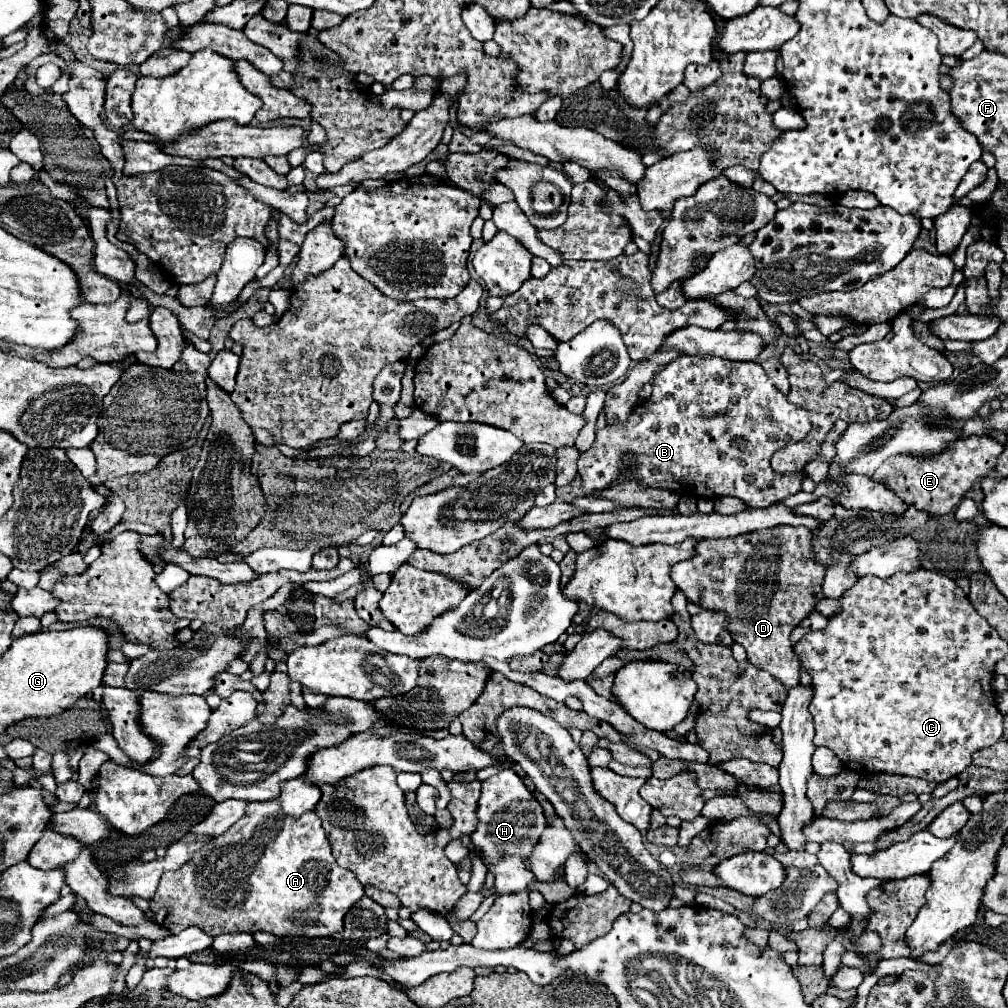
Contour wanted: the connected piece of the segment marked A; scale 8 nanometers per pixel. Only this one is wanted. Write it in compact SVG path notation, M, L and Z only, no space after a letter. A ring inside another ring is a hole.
M275 800L251 802L247 814L235 826L217 836L211 846L195 852L193 860L175 872L161 876L155 896L149 900L153 920L163 924L171 934L189 926L199 926L217 936L223 932L269 932L275 936L327 938L343 930L343 918L355 902L365 896L365 888L357 878L341 868L333 854L321 820L315 812L305 812L301 818L289 818L281 812Z

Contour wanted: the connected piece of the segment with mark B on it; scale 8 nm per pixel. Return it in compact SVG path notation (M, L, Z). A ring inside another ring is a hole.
M681 356L655 374L651 398L639 404L625 424L605 426L603 430L597 430L593 446L579 458L581 490L585 494L591 494L593 490L623 480L621 458L625 454L633 454L637 456L635 478L639 478L645 486L667 488L691 498L735 496L749 508L765 508L801 490L801 474L793 472L781 476L773 472L769 462L775 450L787 446L789 442L803 440L809 430L809 412L787 402L787 396L781 394L773 382L769 382L769 376L757 362L729 362L717 356ZM735 436L747 438L747 446L739 448L733 442Z

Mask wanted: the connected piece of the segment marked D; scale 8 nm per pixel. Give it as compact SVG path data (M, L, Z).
M773 526L773 530L757 530L757 534L739 534L737 538L707 538L697 544L693 558L679 562L671 570L673 582L685 592L689 602L697 602L707 610L725 610L729 614L729 630L733 640L747 650L747 658L761 670L777 678L785 690L799 684L801 666L789 642L791 630L811 612L823 598L821 584L825 566L815 562L811 552L811 530L805 526Z

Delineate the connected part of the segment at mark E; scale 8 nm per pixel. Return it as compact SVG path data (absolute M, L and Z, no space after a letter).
M973 436L955 442L951 450L941 452L939 456L927 456L927 458L895 456L877 468L873 480L883 482L891 490L895 490L897 496L905 498L905 502L913 504L917 510L925 510L931 516L941 516L961 502L963 494L973 486L975 480L991 474L1001 452L1003 444L999 444L995 438Z

